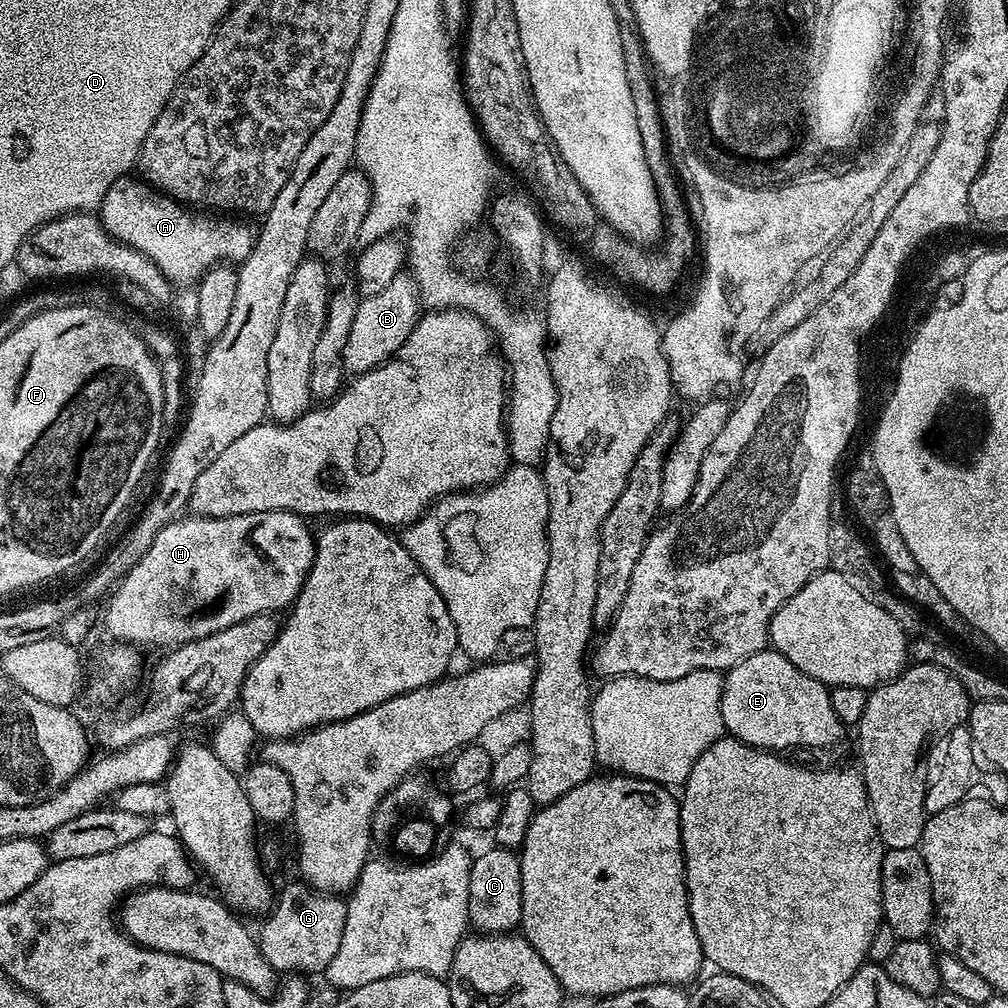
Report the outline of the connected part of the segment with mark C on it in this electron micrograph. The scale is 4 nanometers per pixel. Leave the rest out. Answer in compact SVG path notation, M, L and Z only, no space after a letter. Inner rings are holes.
M491 846L472 861L468 887L468 919L480 934L508 934L520 928L522 878L520 857L513 849Z

